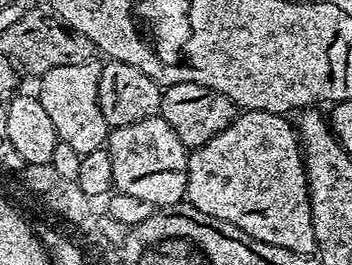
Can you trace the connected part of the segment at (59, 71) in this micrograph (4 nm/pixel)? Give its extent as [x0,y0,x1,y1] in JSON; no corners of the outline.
[38,58,110,156]

